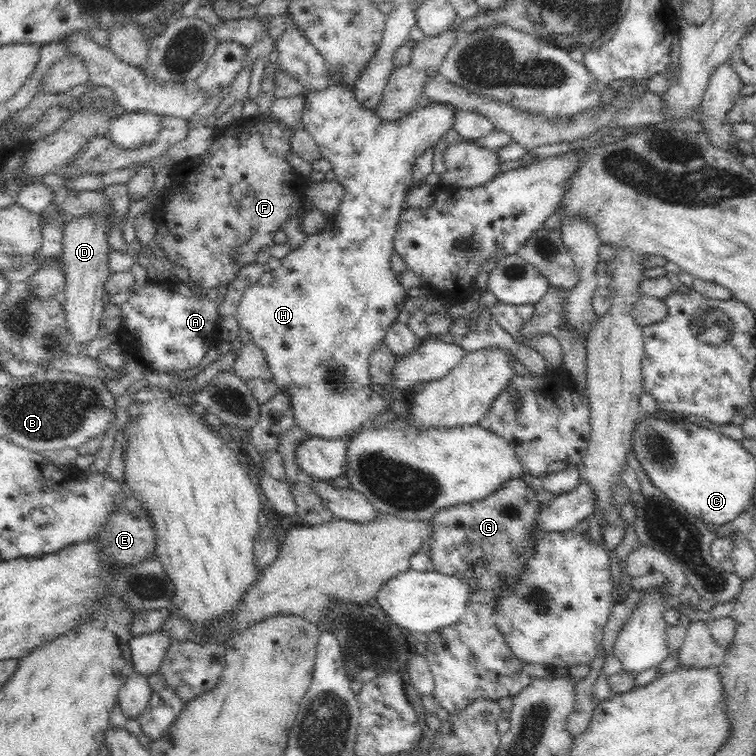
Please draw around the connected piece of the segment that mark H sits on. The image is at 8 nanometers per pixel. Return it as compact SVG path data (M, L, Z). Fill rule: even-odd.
M332 84L326 90L305 94L305 105L301 110L300 126L306 129L306 132L316 142L322 156L331 162L335 174L334 181L343 186L344 194L336 210L328 216L325 229L319 232L319 236L308 236L300 246L293 249L285 258L280 259L280 267L277 269L267 268L260 277L260 280L243 292L234 317L239 328L247 330L252 339L251 342L256 344L256 347L260 348L260 351L264 353L266 362L268 362L268 371L270 371L268 382L274 385L276 393L281 393L288 399L288 405L290 405L290 411L292 411L292 419L294 419L293 425L303 430L304 434L307 434L308 437L315 436L324 440L332 440L332 438L347 440L361 430L368 429L376 418L388 412L389 405L385 398L375 392L375 390L372 390L370 362L372 354L375 354L377 347L380 347L381 343L385 340L386 328L392 326L398 320L398 314L400 309L403 308L402 304L406 295L405 288L399 284L397 276L394 275L394 271L390 267L390 258L394 252L394 240L405 206L404 195L410 188L410 185L412 185L416 159L428 148L434 147L453 124L454 118L452 118L450 108L454 108L454 106L432 102L432 105L425 109L419 107L405 117L387 121L378 117L375 109L367 109L360 105L356 101L354 91L345 86Z

